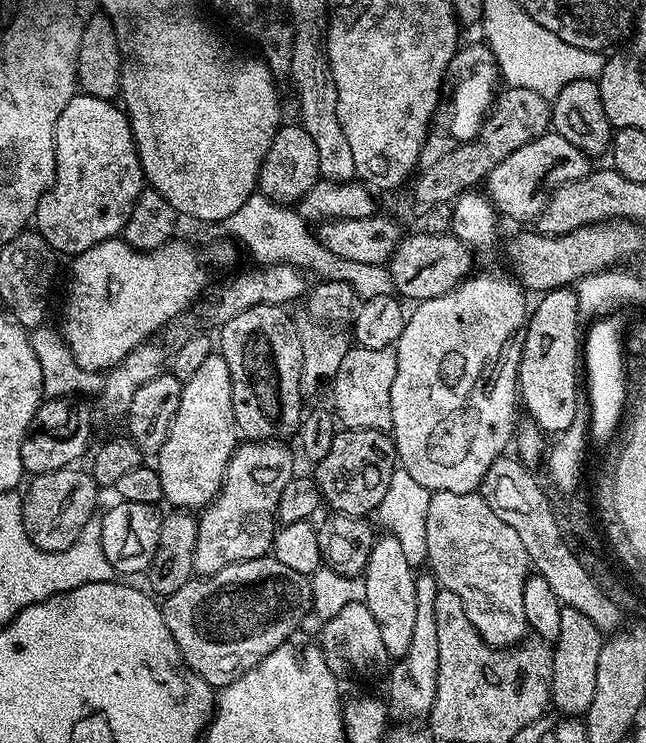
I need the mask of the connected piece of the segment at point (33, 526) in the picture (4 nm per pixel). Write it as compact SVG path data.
M80 466L47 472L36 476L33 481L28 493L25 491L22 496L26 530L32 541L42 550L64 552L80 540L86 522L90 522L97 515L96 499L99 498L101 489L91 471L84 469L83 472Z

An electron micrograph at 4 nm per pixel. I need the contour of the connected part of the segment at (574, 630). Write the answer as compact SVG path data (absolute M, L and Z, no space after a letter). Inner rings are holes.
M562 607L558 638L552 650L552 694L550 704L557 713L573 718L587 713L594 702L594 682L598 682L598 654L605 637L598 626L574 608Z

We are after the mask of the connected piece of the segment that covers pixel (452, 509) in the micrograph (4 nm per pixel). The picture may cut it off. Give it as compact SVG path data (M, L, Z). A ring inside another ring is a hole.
M431 493L426 517L426 550L426 564L436 577L437 585L445 592L458 594L464 604L466 618L470 618L484 643L503 650L521 643L529 635L526 610L522 610L522 590L530 575L526 546L522 546L522 538L518 538L516 531L511 526L506 526L506 522L502 522L494 510L490 510L490 506L479 494Z

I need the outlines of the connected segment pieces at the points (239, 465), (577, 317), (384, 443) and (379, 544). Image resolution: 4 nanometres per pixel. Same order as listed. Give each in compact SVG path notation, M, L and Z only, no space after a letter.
M249 440L237 447L228 463L224 485L198 516L198 546L194 546L197 577L212 576L231 564L257 560L272 551L278 521L276 511L286 482L294 475L292 452L280 440Z
M575 288L565 292L555 292L553 296L543 301L540 313L535 313L534 323L524 339L524 349L520 359L520 378L518 381L518 396L522 401L527 415L546 434L558 434L574 422L574 414L578 407L576 401L576 371L582 368L582 341L586 333L587 291Z
M344 428L337 431L326 458L315 465L314 479L320 488L323 503L327 507L329 504L333 513L367 517L377 511L397 467L396 441L388 432L369 428Z
M391 534L375 541L362 573L362 602L374 614L378 630L382 633L382 646L386 646L389 657L399 658L410 650L414 634L414 621L418 610L414 599L417 573L406 560L403 544Z

